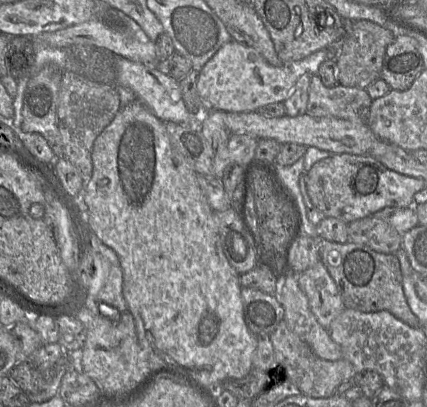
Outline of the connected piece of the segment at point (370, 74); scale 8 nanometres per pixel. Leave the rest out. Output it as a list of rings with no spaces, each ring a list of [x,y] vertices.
[[[344,20],[345,42],[337,58],[337,82],[346,87],[366,89],[379,79],[387,47],[395,40],[394,34],[368,20]]]

